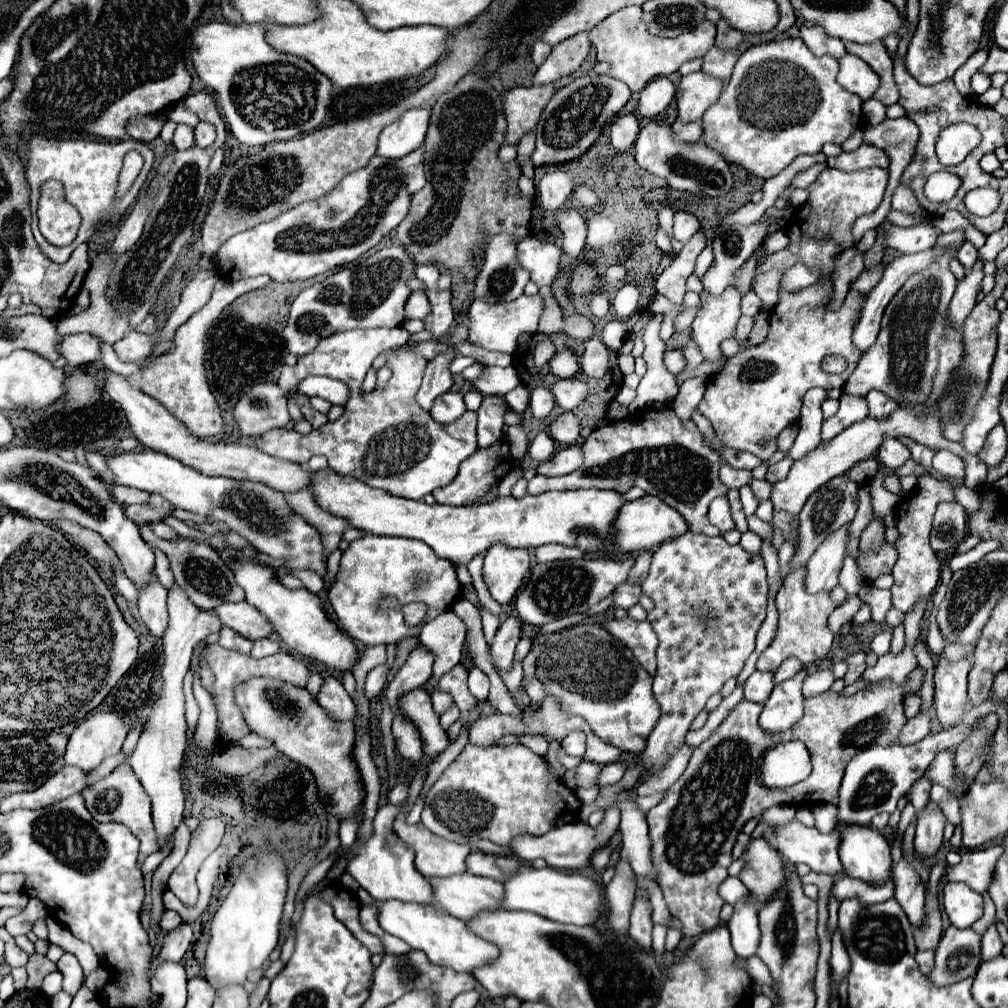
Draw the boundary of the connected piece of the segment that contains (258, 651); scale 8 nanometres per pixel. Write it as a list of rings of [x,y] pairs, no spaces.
[[[264,637],[264,639],[258,639],[254,641],[254,647],[252,647],[252,657],[256,659],[262,659],[262,657],[268,657],[268,655],[274,655],[280,651],[280,643],[272,637]]]

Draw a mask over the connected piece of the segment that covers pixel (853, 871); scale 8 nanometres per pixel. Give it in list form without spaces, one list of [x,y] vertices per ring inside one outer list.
[[[844,825],[838,855],[844,873],[854,879],[876,885],[890,877],[890,845],[886,837],[872,827]]]

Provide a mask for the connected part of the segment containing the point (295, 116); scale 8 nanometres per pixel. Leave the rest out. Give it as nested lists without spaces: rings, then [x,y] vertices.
[[[204,23],[194,27],[192,31],[192,47],[190,47],[190,59],[196,69],[198,79],[216,91],[218,103],[222,107],[222,113],[226,117],[226,123],[230,125],[230,131],[234,137],[244,145],[268,145],[274,141],[286,141],[302,133],[314,131],[330,105],[330,91],[332,83],[328,77],[324,77],[320,71],[316,71],[308,61],[284,53],[276,53],[264,39],[264,25],[262,23]]]

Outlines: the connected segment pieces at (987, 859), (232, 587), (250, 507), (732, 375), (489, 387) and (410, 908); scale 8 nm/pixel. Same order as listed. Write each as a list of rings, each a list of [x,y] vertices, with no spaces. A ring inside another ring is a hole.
[[[1002,843],[980,851],[968,851],[962,855],[962,861],[958,865],[946,869],[946,877],[948,881],[962,881],[970,885],[976,893],[984,893],[992,883],[996,861],[1002,853],[1004,853]]]
[[[148,525],[140,527],[140,535],[142,539],[150,545],[156,547],[160,551],[166,553],[166,557],[170,559],[170,569],[174,573],[176,585],[180,589],[186,591],[186,595],[190,597],[190,601],[198,607],[198,609],[214,609],[216,605],[222,603],[240,603],[244,601],[244,591],[240,589],[240,585],[234,581],[232,571],[226,567],[226,563],[220,559],[218,551],[214,551],[212,547],[204,545],[204,543],[196,543],[192,539],[182,539],[182,541],[162,541],[158,539],[152,529]]]
[[[144,449],[132,453],[106,455],[106,467],[112,473],[112,485],[126,485],[146,493],[158,493],[166,497],[174,507],[206,515],[210,521],[224,521],[232,531],[242,535],[260,553],[272,557],[290,557],[288,569],[312,569],[326,575],[326,561],[322,559],[320,535],[302,517],[296,517],[284,505],[280,491],[256,485],[252,481],[232,481],[226,477],[208,477],[192,467],[186,467],[178,459],[164,453]]]
[[[822,277],[816,285],[794,293],[780,289],[778,303],[770,313],[770,335],[766,343],[740,351],[726,361],[718,375],[708,379],[706,393],[698,409],[712,423],[716,437],[724,447],[748,451],[762,461],[768,461],[778,449],[778,433],[800,417],[806,391],[814,387],[842,387],[848,381],[850,373],[862,359],[862,351],[856,349],[852,333],[864,297],[856,289],[850,289],[842,307],[832,311],[828,307],[832,293],[834,287],[828,277]],[[826,355],[844,355],[848,359],[848,369],[842,375],[824,373],[820,369],[820,361]],[[762,439],[768,441],[766,447],[760,447]]]
[[[497,366],[486,367],[484,375],[477,379],[473,386],[477,386],[484,380],[484,395],[504,396],[520,383],[520,378],[514,367],[501,368]]]
[[[359,888],[356,893],[360,905],[374,905],[378,909],[378,923],[380,927],[406,941],[412,949],[424,951],[428,955],[428,959],[436,965],[444,965],[444,967],[452,967],[456,971],[464,971],[470,973],[472,969],[494,961],[498,957],[498,951],[494,949],[492,943],[484,941],[482,937],[476,937],[470,929],[466,929],[466,923],[440,911],[434,905],[420,905],[420,903],[404,903],[404,901],[376,901],[372,899],[364,889]]]

